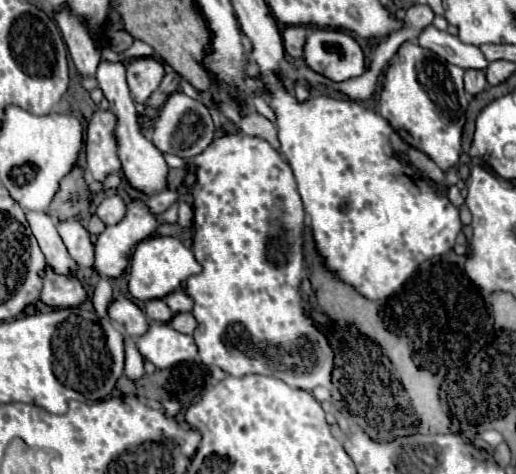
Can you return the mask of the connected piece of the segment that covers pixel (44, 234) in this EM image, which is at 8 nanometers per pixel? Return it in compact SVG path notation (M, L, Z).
M26 212L28 224L32 228L34 238L40 244L42 254L46 256L48 266L56 272L56 274L64 274L64 276L76 276L78 264L70 258L54 220L46 214L46 212Z

